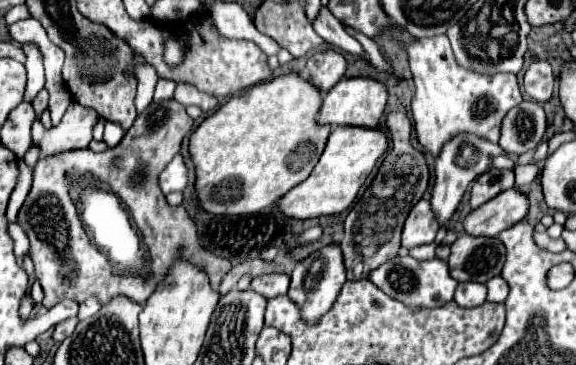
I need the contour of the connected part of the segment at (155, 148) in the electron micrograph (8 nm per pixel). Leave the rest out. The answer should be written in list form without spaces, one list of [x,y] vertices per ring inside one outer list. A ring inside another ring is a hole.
[[[160,101],[160,103],[150,103],[150,107],[146,107],[146,111],[142,115],[136,117],[134,125],[126,131],[124,139],[120,141],[120,145],[104,151],[104,153],[94,153],[92,149],[74,149],[74,151],[66,151],[60,155],[52,155],[52,157],[40,157],[36,167],[34,167],[34,183],[32,189],[24,201],[24,205],[18,211],[18,225],[26,231],[28,239],[30,239],[30,249],[28,249],[28,257],[34,261],[34,275],[40,281],[42,289],[44,289],[44,307],[54,307],[58,301],[62,299],[74,299],[76,303],[84,303],[88,297],[96,297],[102,305],[106,305],[110,299],[114,297],[128,297],[134,303],[144,305],[146,299],[152,295],[156,283],[160,283],[166,277],[166,271],[172,263],[172,259],[176,259],[178,247],[184,247],[182,255],[186,259],[190,259],[192,263],[198,263],[198,267],[204,267],[204,271],[208,271],[208,277],[212,281],[212,287],[218,291],[220,279],[230,271],[230,261],[226,257],[220,257],[208,249],[204,249],[198,243],[198,235],[196,235],[196,223],[194,219],[188,215],[188,211],[184,207],[172,207],[168,205],[164,193],[158,187],[158,175],[162,173],[162,169],[170,163],[170,159],[180,153],[184,137],[192,133],[194,121],[186,115],[184,105],[180,105],[178,101]],[[84,175],[92,175],[94,179],[98,179],[100,183],[108,183],[110,191],[116,193],[124,203],[128,203],[128,209],[132,213],[132,219],[136,223],[136,227],[142,231],[142,241],[148,245],[148,275],[116,275],[112,271],[112,263],[108,261],[106,255],[98,253],[98,249],[90,243],[80,217],[76,213],[74,203],[70,201],[68,195],[68,187],[72,181],[76,181],[78,177]]]

